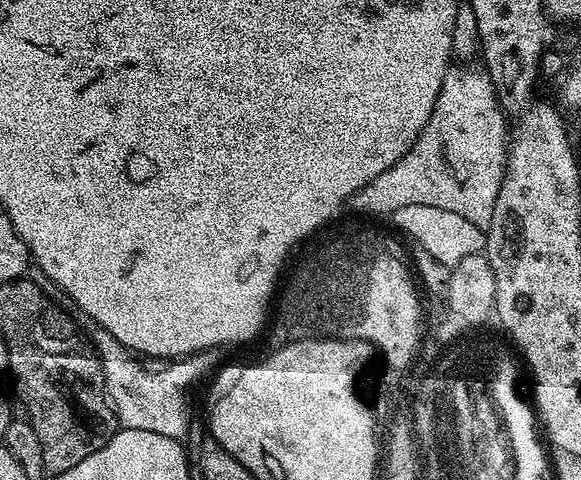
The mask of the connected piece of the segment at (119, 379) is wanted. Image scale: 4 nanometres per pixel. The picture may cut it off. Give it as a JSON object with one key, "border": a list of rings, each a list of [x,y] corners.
{"border":[[[101,327],[92,333],[92,344],[102,358],[102,370],[106,376],[106,392],[112,402],[116,421],[121,428],[136,431],[152,431],[175,439],[186,439],[190,433],[190,413],[182,409],[182,400],[186,397],[186,388],[201,373],[206,373],[218,361],[218,349],[205,349],[202,353],[175,360],[167,369],[153,373],[141,365],[139,358]]]}

